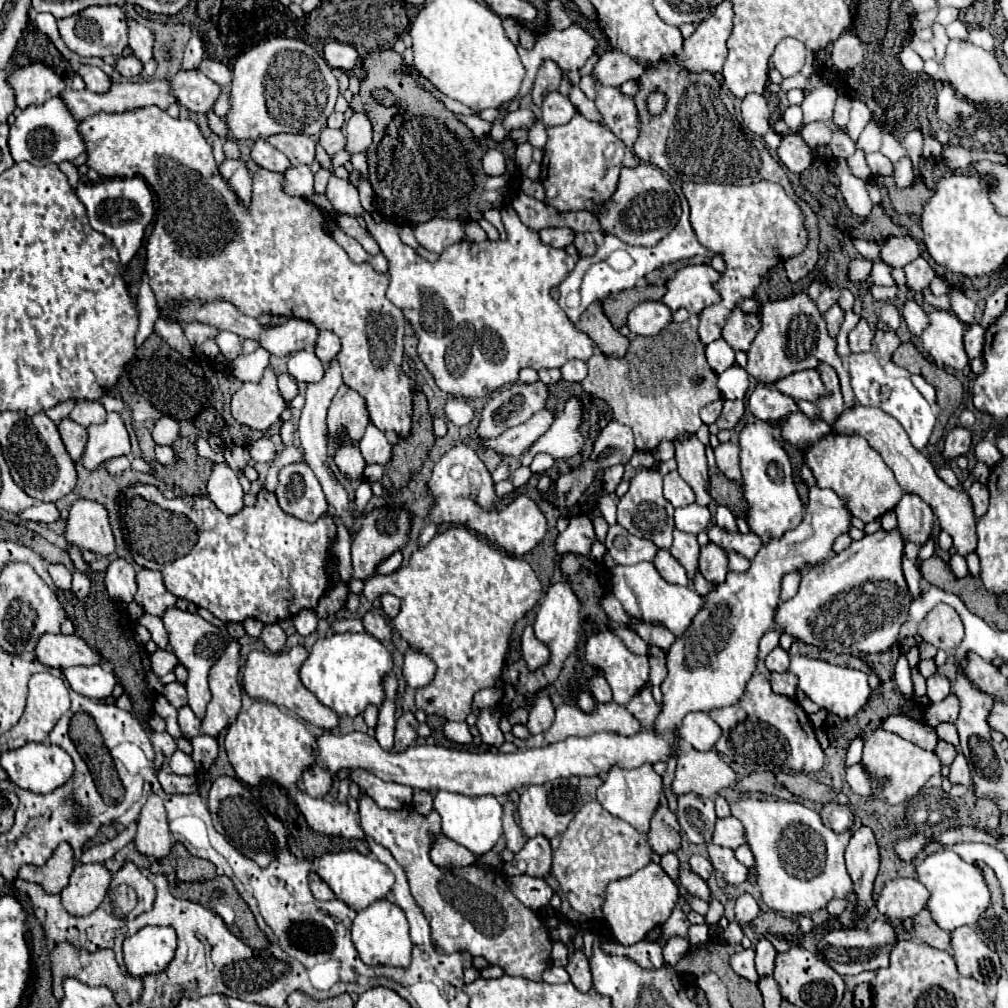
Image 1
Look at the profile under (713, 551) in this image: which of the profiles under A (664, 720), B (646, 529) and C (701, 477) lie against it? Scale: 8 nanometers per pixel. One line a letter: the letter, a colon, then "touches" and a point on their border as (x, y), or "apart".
A: touches (724, 581)
B: apart
C: apart

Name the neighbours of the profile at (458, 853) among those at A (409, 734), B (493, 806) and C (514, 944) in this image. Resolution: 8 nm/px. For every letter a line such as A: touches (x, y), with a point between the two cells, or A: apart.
A: apart
B: touches (459, 843)
C: touches (443, 866)

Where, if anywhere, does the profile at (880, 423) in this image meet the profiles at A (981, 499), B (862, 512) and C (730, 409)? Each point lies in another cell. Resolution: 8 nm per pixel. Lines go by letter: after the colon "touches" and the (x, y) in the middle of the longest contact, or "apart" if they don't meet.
A: touches (971, 505)
B: touches (875, 451)
C: apart

